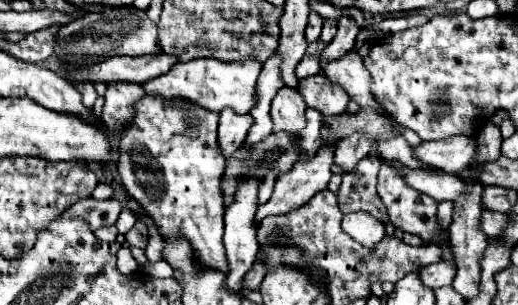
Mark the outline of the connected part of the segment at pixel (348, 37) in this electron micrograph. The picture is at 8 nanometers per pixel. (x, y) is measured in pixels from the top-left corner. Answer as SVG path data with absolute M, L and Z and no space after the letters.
M343 18L339 22L339 30L335 34L335 38L321 50L319 54L319 64L321 70L325 70L325 66L337 58L343 58L345 54L349 54L349 50L355 44L355 38L359 34L359 26L355 22L349 22L349 18Z

